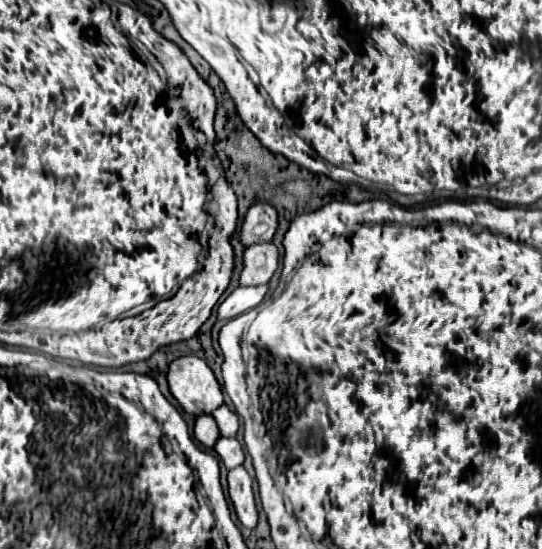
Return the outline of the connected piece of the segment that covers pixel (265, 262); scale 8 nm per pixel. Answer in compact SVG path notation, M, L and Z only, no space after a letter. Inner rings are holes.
M274 243L252 245L242 255L240 285L264 285L270 281L272 273L278 267L278 249Z

